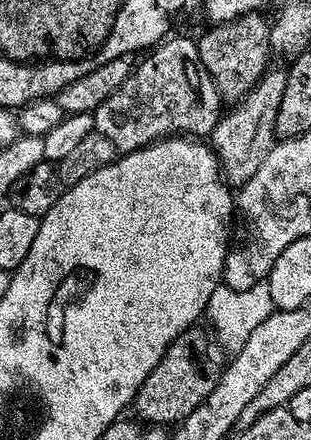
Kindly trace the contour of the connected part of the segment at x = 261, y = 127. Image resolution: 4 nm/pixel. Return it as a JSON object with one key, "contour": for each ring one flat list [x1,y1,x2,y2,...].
{"contour":[[271,67,252,86,252,90,242,100,233,105,234,108,223,111,219,115,216,126,209,134,208,143,218,156,218,164,226,183,231,186,241,186,260,170,264,158,274,149,276,143,276,114,280,110,280,101,284,98,286,72,283,69]]}

